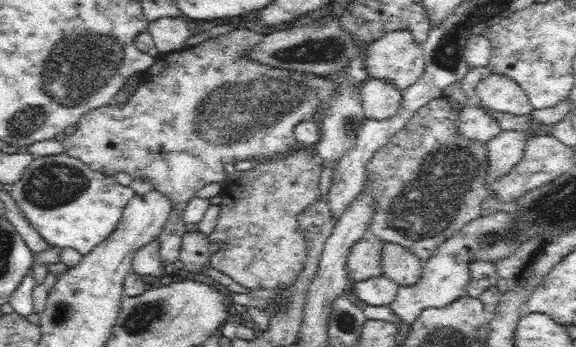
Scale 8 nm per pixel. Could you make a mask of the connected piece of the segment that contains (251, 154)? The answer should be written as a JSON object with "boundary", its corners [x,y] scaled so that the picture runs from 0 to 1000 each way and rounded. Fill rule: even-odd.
{"boundary":[[[422,75],[339,133],[276,153],[267,187],[250,207],[220,300],[201,305],[194,294],[156,314],[134,352],[130,380],[106,406],[120,450],[142,464],[161,493],[188,507],[212,496],[231,516],[250,513],[260,519],[267,548],[292,565],[302,602],[274,683],[276,738],[285,772],[313,746],[316,683],[325,671],[313,611],[340,556],[366,527],[391,530],[398,519],[389,487],[392,473],[422,461],[448,470],[510,435],[519,421],[509,386],[512,354],[552,346],[556,303],[583,268],[583,242],[564,219],[472,196],[427,161],[427,147],[444,135],[458,104],[457,86]]]}

